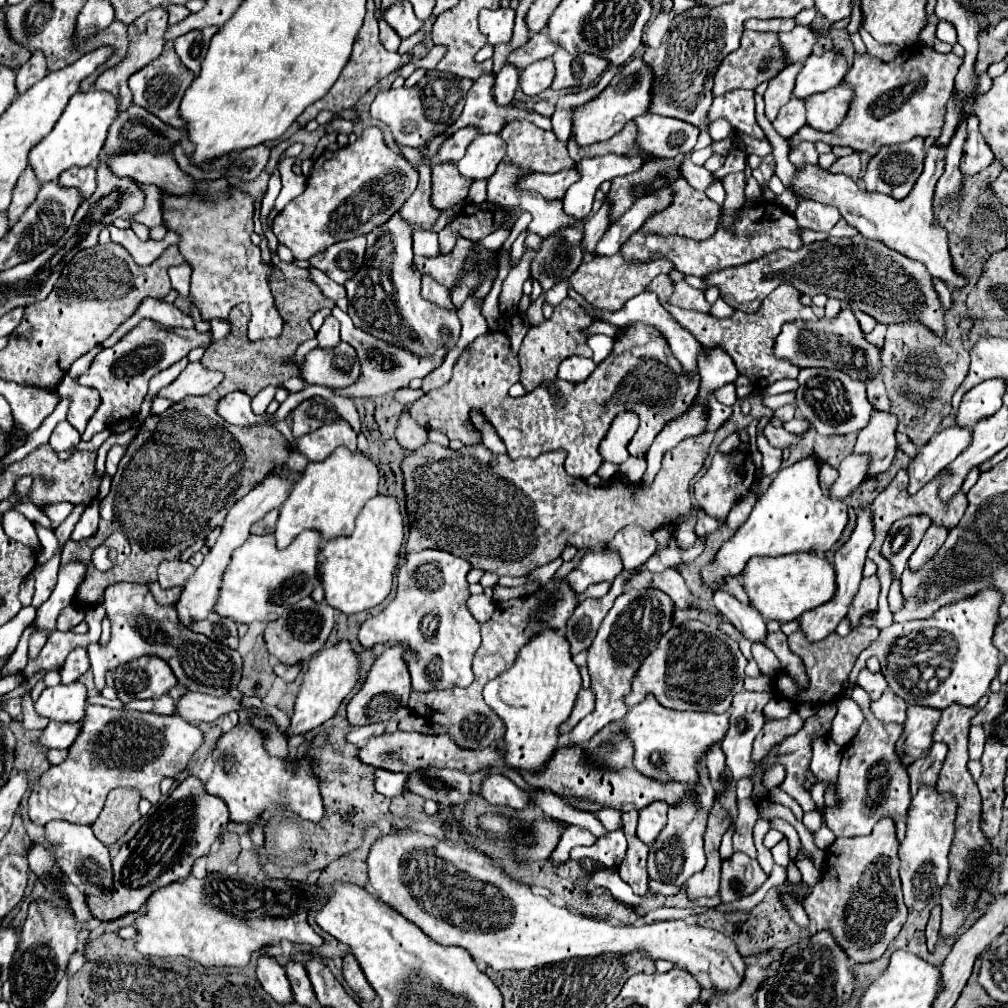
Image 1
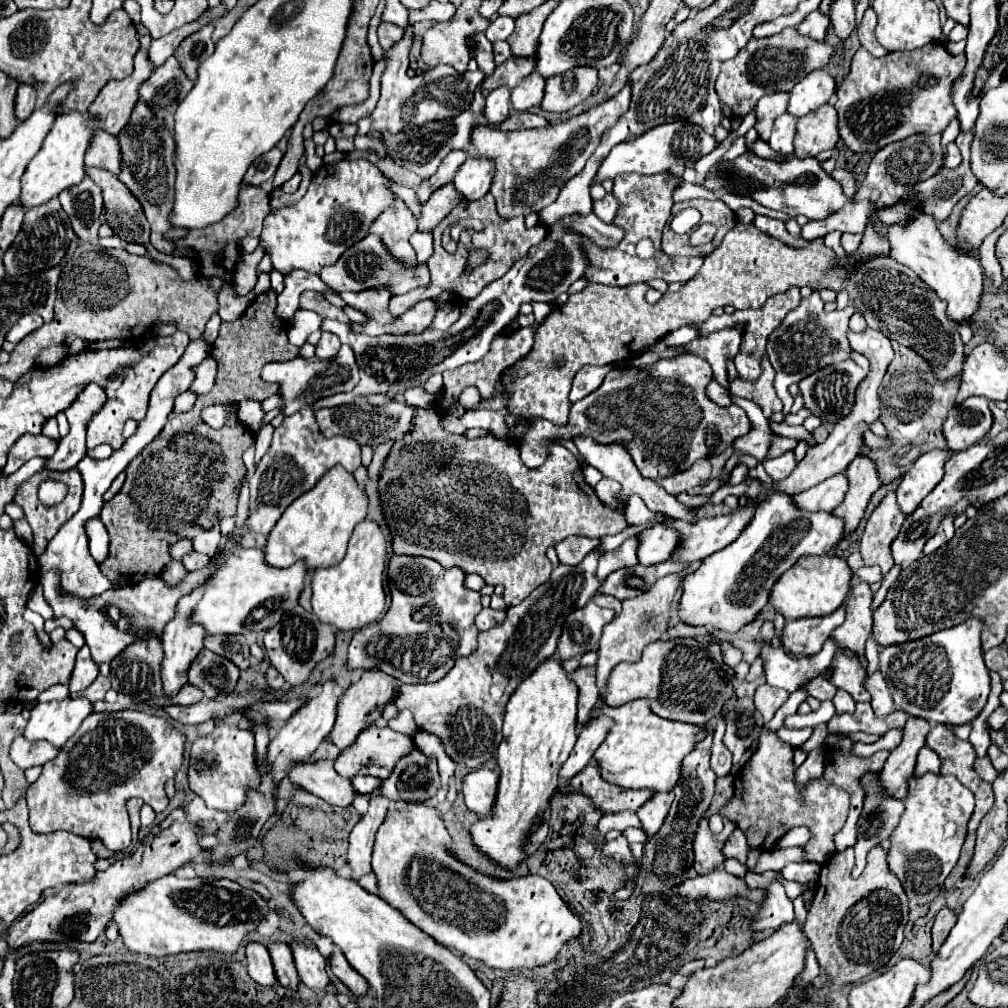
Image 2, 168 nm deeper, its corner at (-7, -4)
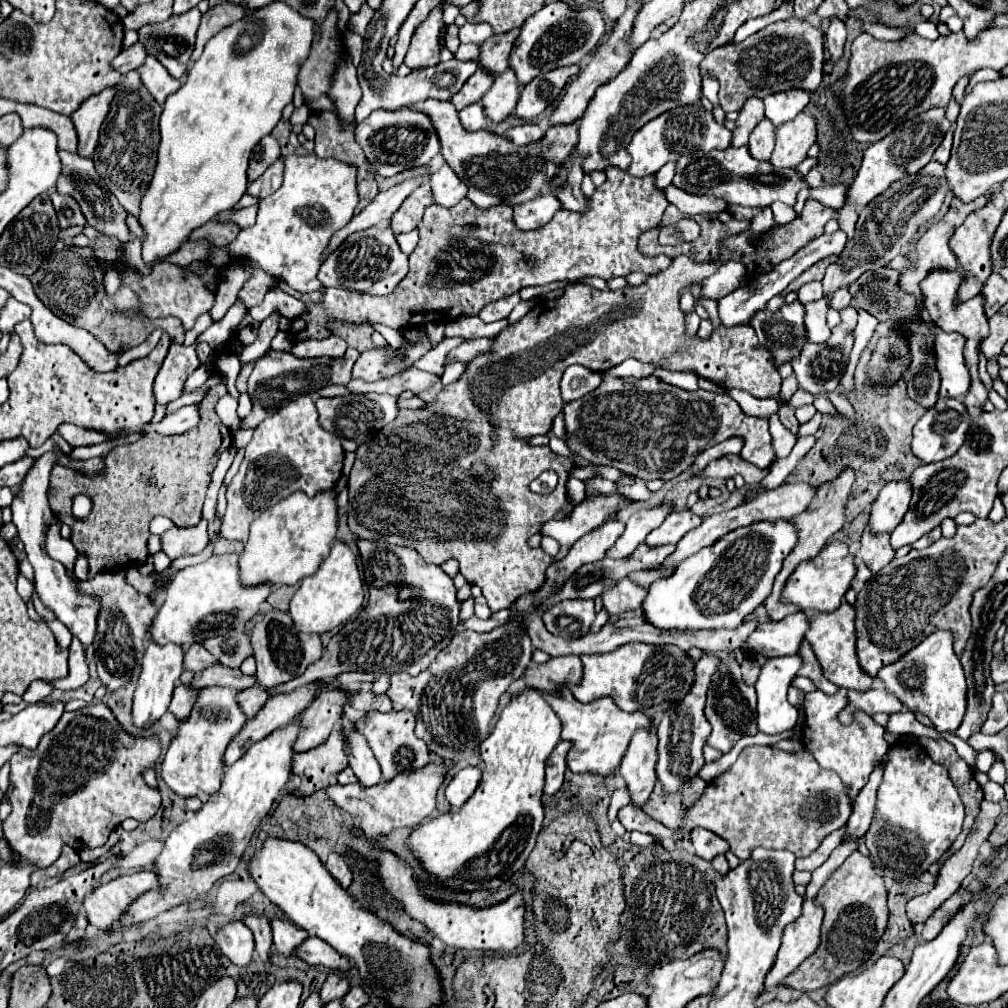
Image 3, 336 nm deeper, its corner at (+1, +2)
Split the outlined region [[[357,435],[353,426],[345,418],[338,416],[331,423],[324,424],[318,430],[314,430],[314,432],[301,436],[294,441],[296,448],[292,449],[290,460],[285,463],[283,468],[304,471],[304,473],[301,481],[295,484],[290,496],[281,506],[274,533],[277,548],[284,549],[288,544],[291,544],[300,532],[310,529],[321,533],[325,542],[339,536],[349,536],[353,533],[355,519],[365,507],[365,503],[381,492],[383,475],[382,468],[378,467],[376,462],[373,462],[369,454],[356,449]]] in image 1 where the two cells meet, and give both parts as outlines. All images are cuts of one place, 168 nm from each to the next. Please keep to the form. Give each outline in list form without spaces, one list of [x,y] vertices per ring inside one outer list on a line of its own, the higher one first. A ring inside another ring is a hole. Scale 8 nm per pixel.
[[[337,417],[318,430],[296,439],[296,448],[292,449],[290,460],[284,469],[304,471],[310,461],[321,461],[329,457],[337,447],[357,448],[357,432],[345,418]]]
[[[337,447],[324,460],[310,461],[301,481],[295,484],[281,506],[274,533],[277,548],[284,549],[300,532],[310,529],[321,533],[325,542],[339,536],[349,536],[365,503],[382,490],[381,470],[369,454],[347,447]]]

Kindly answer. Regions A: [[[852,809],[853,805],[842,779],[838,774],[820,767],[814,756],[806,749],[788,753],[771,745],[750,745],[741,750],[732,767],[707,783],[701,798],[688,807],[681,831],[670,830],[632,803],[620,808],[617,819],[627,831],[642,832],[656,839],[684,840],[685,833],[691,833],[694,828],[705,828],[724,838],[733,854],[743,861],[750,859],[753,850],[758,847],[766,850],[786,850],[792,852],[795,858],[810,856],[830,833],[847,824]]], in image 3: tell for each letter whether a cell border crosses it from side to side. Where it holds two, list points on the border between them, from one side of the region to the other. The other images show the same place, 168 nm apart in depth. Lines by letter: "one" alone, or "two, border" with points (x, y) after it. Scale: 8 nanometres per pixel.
A: one

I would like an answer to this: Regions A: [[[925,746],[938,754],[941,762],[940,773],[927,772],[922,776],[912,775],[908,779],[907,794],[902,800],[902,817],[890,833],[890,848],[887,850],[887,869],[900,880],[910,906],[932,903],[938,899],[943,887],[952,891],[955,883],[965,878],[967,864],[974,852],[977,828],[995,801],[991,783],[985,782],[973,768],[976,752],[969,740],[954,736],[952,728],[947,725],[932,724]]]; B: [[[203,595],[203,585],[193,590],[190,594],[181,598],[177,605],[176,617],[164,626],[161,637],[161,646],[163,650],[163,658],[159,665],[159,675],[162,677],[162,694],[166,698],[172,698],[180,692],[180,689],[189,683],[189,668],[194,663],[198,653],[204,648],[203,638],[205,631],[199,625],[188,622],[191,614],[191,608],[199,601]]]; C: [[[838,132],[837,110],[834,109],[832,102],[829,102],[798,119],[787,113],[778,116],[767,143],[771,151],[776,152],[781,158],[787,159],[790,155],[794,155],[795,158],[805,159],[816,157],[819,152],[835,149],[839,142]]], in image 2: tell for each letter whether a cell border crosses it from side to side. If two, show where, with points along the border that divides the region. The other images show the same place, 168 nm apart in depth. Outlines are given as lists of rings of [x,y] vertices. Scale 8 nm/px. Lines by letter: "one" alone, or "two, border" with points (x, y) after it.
A: two, border (940, 773), (953, 775), (974, 796), (974, 808), (960, 854), (945, 877), (944, 886)
B: one
C: two, border (797, 119), (794, 125), (793, 154)

